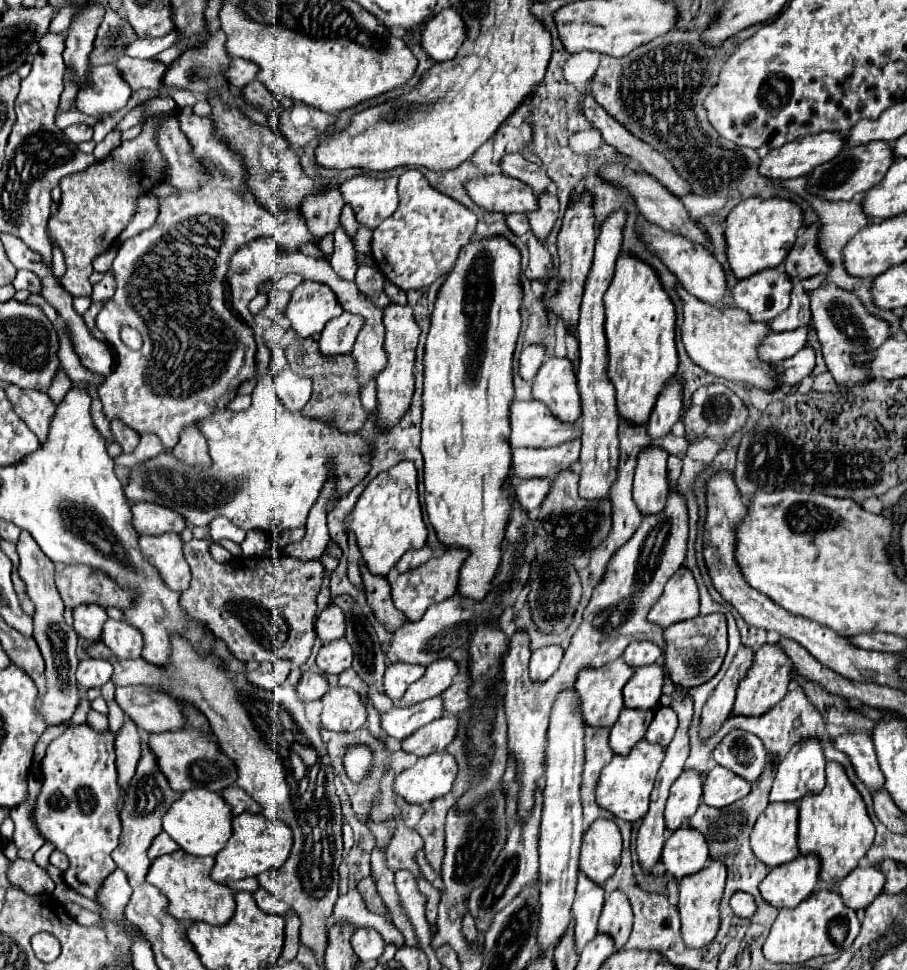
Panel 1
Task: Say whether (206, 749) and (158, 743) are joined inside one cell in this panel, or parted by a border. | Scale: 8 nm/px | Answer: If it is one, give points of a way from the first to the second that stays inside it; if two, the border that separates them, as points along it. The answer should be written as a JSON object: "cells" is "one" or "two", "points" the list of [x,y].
{"cells":"one","points":[[190,750]]}

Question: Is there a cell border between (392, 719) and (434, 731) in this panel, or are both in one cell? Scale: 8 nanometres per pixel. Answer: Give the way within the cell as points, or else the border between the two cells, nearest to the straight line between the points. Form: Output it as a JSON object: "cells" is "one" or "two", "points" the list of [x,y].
{"cells":"two","points":[[398,743],[407,736],[410,736],[410,733],[444,715]]}

